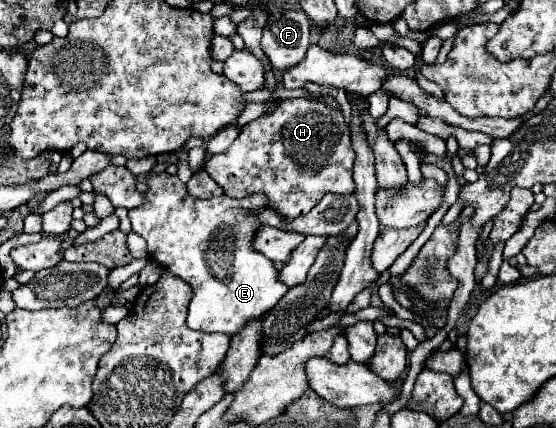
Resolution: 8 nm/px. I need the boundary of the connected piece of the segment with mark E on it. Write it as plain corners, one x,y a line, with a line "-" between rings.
151,172
147,176
145,202
139,208
129,210
129,220
133,232
145,238
149,256
153,256
163,268
183,278
193,288
193,300
189,304
189,316
187,316
187,326
191,330
225,332
233,336
249,320
267,314
289,290
289,286
279,280
279,272
273,266
273,262
251,248
253,238
261,226
257,212
267,208
265,202
267,202
265,194
253,194
245,198
229,198
223,194
219,198
199,200
189,196
187,186
177,176
171,176
167,172

